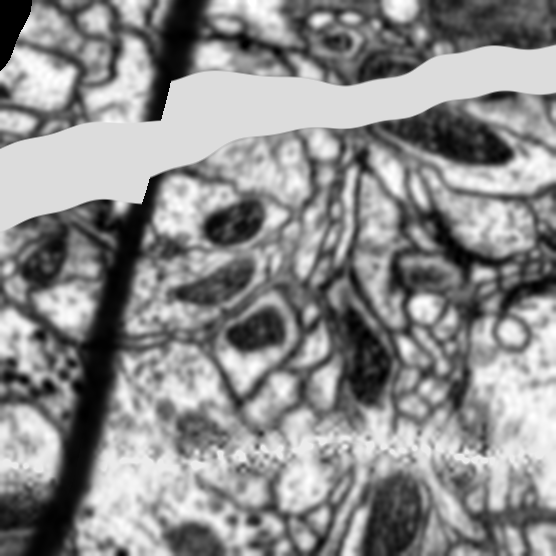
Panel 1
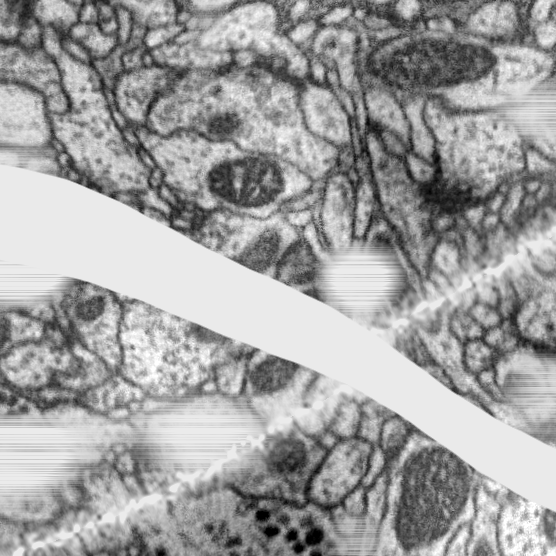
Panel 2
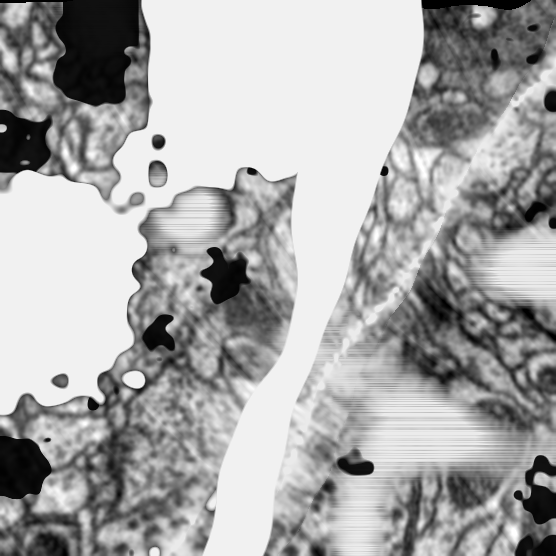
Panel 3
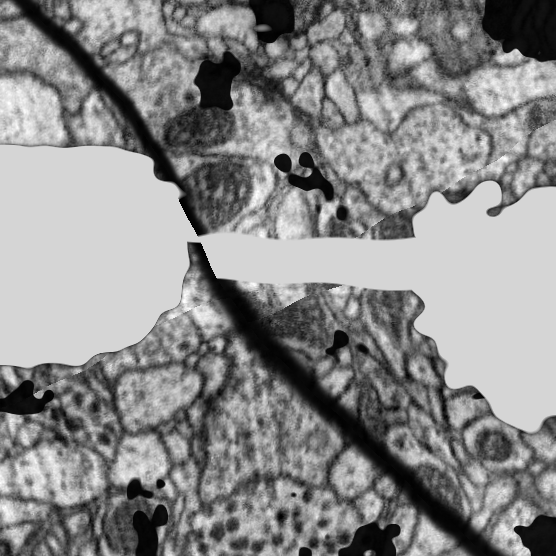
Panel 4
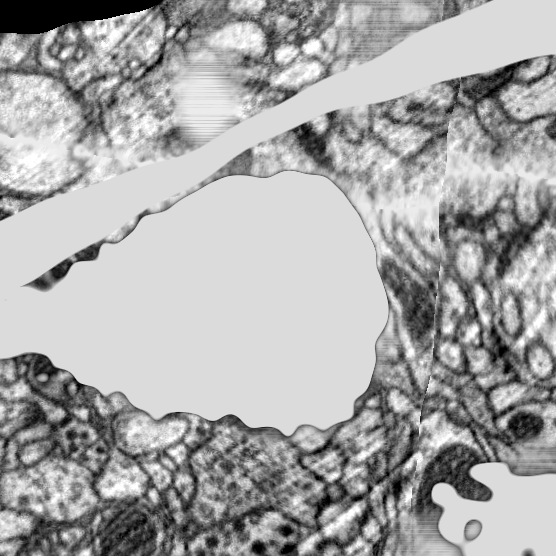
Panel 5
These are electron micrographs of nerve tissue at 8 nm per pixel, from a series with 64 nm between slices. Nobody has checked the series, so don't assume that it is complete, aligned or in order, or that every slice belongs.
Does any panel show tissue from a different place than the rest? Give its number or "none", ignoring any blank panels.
none

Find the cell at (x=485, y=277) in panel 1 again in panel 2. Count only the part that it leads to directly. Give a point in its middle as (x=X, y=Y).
(x=474, y=213)

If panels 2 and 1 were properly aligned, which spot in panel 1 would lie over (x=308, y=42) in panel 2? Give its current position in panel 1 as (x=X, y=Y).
(x=325, y=33)

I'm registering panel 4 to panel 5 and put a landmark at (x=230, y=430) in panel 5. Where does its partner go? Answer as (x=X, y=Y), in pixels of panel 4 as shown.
(x=256, y=374)

